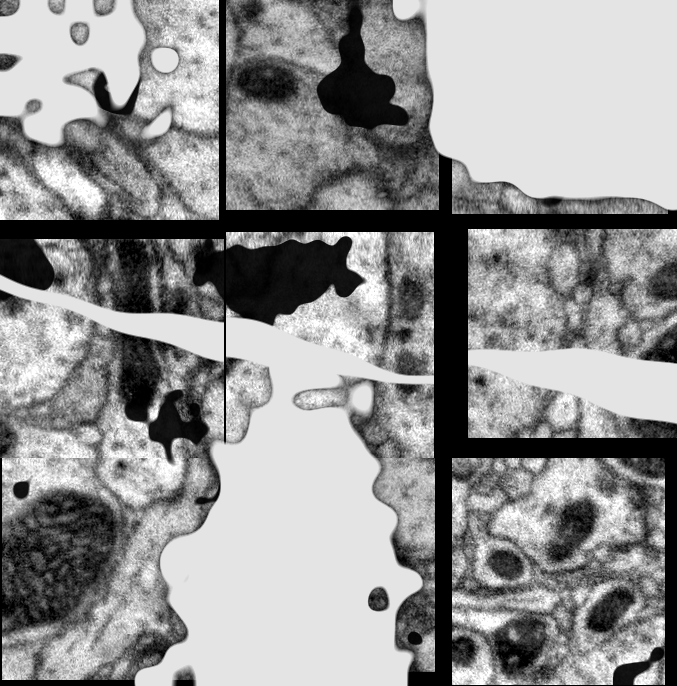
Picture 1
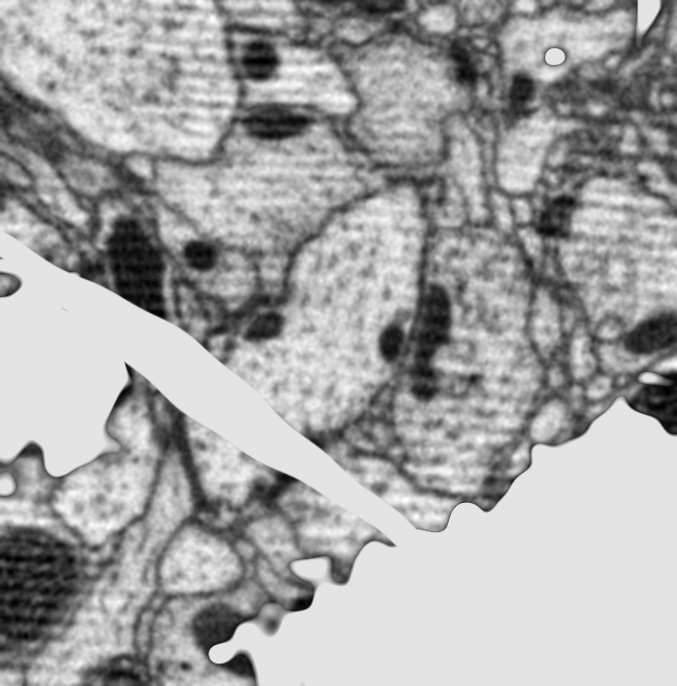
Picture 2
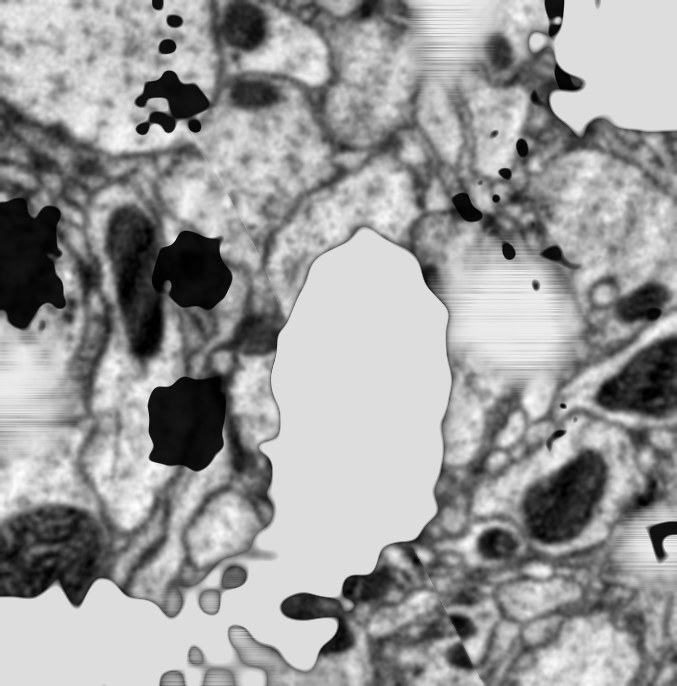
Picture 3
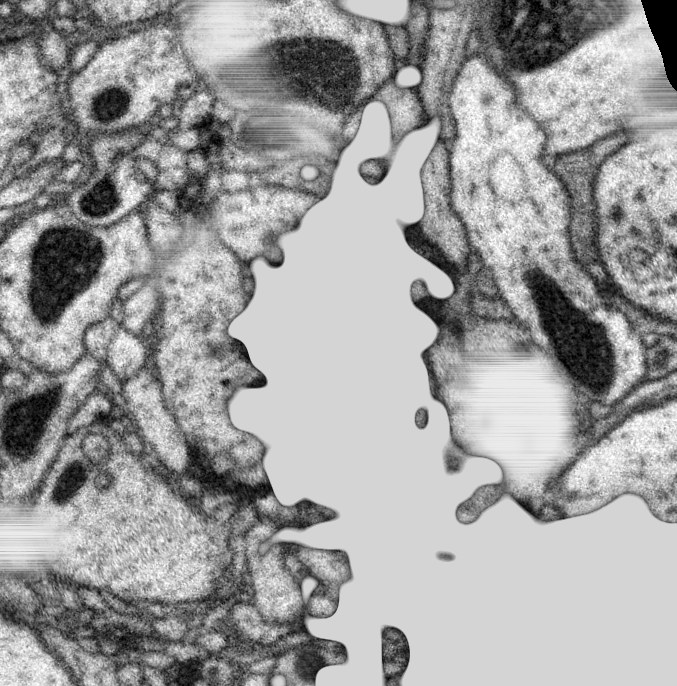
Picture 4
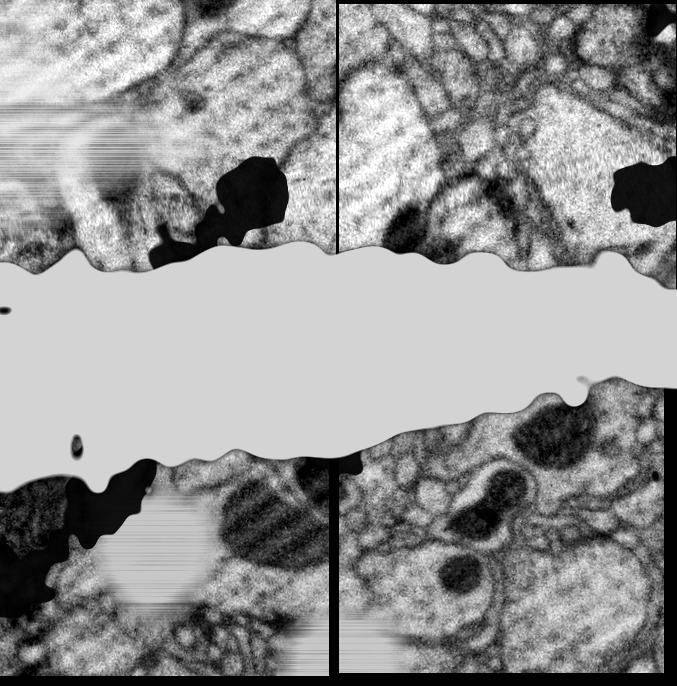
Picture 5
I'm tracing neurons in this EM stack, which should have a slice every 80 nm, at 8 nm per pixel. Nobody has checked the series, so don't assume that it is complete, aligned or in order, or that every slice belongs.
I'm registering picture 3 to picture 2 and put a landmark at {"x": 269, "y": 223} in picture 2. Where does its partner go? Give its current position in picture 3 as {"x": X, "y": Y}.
{"x": 251, "y": 211}

